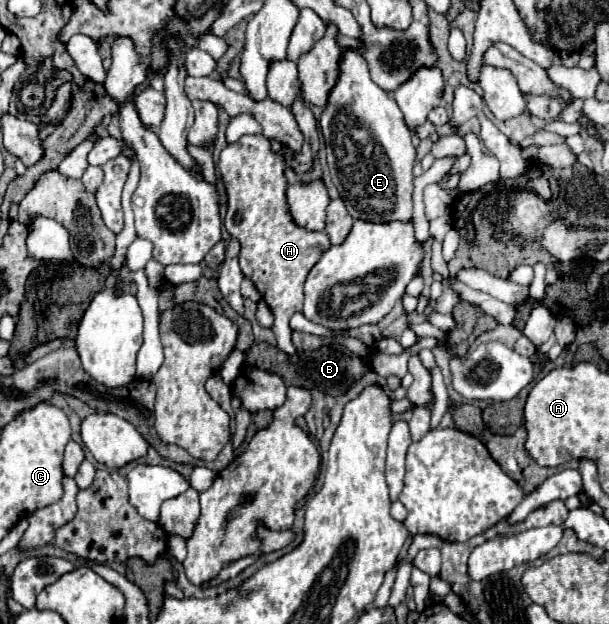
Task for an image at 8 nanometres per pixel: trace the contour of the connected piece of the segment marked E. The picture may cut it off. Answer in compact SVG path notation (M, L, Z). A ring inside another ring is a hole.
M346 51L342 57L340 79L322 113L320 129L326 139L330 177L348 213L370 223L408 223L412 219L412 165L416 159L410 129L404 125L396 101L372 83L368 65L356 51ZM342 133L358 135L348 143L342 141Z

